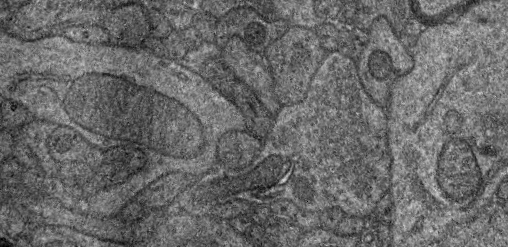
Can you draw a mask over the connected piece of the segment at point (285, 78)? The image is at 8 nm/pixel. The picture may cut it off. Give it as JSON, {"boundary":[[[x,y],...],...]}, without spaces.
{"boundary":[[[288,26],[277,39],[264,49],[274,80],[274,94],[281,105],[297,103],[306,95],[312,76],[326,54],[314,29],[300,26]]]}

